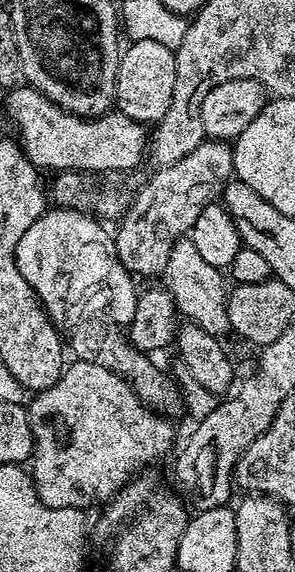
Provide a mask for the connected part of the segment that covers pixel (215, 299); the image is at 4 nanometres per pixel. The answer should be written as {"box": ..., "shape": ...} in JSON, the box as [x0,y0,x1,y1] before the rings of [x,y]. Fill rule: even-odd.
{"box":[164,239,231,339],"shape":[[[189,239],[176,241],[171,249],[171,259],[167,263],[164,272],[165,279],[170,280],[168,291],[174,297],[174,303],[178,307],[179,314],[187,322],[204,327],[208,335],[219,339],[225,338],[225,333],[231,332],[228,307],[228,281],[223,270],[212,267],[212,263],[206,262],[201,257],[200,251],[196,251],[196,243]]]}

